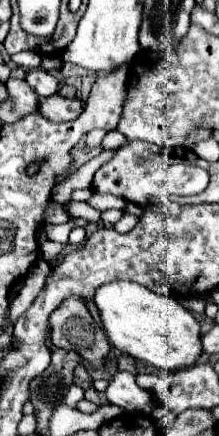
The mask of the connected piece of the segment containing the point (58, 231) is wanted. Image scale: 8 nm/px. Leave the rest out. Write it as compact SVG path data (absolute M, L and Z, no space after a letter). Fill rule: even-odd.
M69 220L69 222L59 224L59 226L55 226L55 224L47 224L47 226L45 226L45 230L47 230L47 238L49 238L51 242L67 244L69 232L71 232L73 228L77 228L77 226L87 226L87 224L89 224L87 220Z

